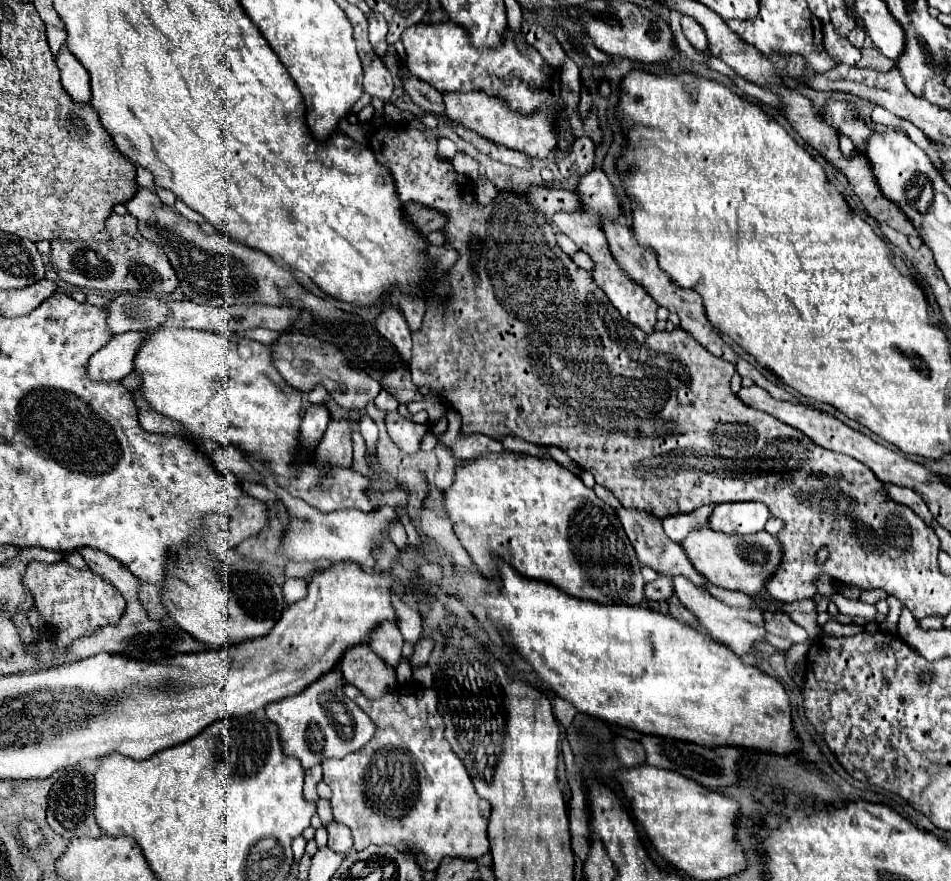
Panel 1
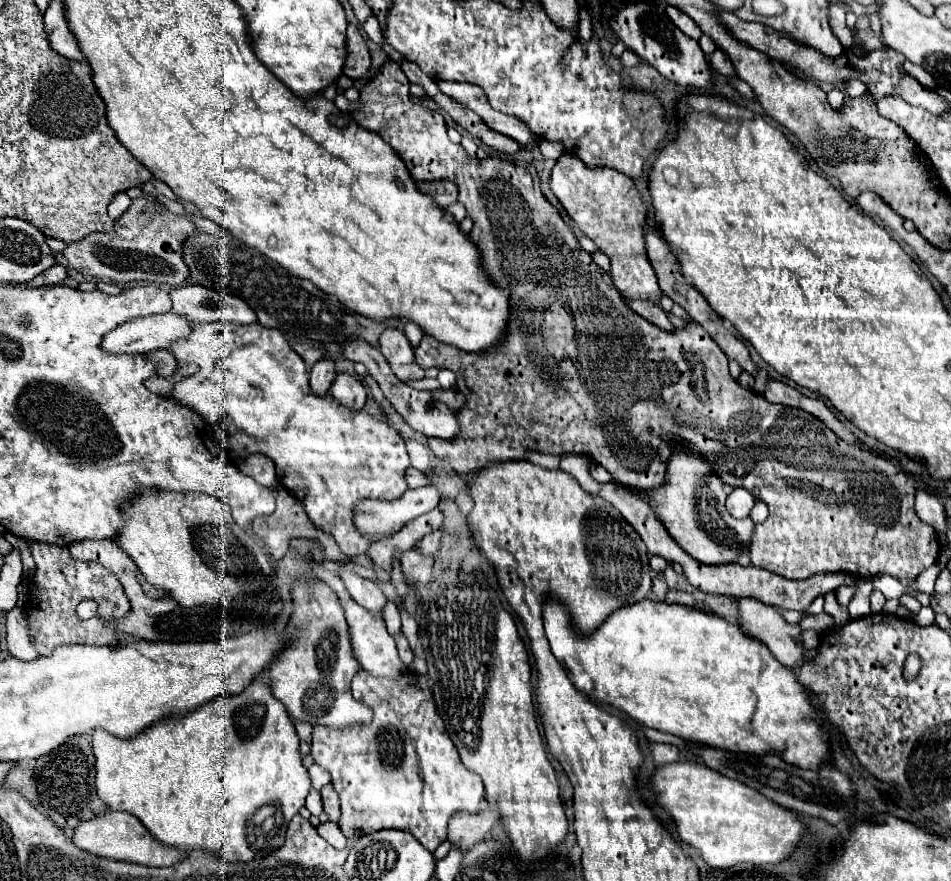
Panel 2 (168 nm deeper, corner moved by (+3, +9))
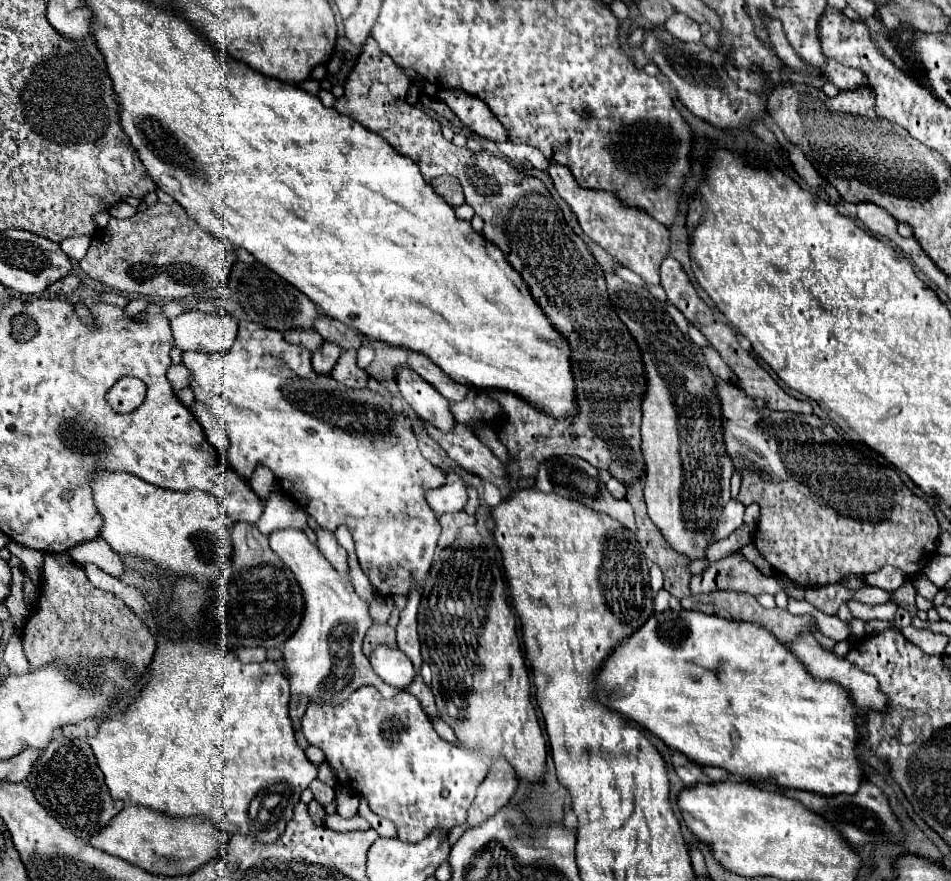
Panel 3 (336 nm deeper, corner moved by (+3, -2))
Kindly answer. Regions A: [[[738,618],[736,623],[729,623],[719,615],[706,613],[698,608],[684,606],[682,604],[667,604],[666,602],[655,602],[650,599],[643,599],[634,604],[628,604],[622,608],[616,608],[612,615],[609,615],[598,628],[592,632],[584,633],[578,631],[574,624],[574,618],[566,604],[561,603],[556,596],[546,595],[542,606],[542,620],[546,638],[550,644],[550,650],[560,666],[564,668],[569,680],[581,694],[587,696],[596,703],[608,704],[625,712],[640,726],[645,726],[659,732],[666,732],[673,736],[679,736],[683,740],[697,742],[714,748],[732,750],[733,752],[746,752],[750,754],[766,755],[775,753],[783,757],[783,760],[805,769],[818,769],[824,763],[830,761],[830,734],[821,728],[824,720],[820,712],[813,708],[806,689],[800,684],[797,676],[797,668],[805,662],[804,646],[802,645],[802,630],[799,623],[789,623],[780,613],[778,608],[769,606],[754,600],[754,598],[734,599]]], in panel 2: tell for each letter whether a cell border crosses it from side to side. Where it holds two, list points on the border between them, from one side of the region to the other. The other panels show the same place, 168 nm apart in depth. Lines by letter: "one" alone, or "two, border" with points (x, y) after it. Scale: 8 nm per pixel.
A: two, border (736, 623), (745, 634), (760, 641), (780, 663), (796, 669)

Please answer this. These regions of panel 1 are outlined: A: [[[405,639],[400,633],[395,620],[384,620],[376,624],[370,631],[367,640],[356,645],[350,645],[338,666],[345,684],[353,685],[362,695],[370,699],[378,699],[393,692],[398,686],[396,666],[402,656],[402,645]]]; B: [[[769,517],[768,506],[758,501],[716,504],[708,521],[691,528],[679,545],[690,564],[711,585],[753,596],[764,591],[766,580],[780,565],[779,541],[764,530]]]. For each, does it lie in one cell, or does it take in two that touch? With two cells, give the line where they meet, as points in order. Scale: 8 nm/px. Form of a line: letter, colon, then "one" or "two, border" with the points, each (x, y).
A: two, border (367, 640), (366, 642), (377, 654), (395, 667)
B: two, border (708, 521), (709, 526), (713, 530), (732, 534), (750, 534), (763, 530)

